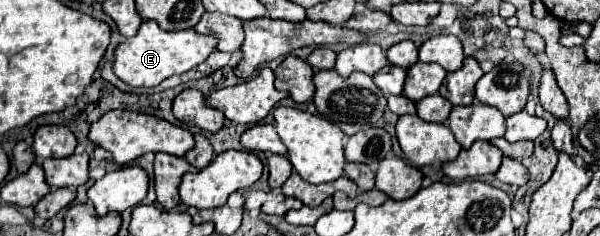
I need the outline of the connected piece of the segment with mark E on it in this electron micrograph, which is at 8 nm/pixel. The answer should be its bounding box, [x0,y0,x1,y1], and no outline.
[113,20,217,88]

